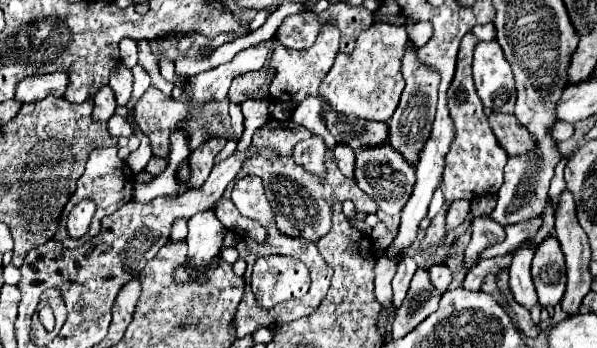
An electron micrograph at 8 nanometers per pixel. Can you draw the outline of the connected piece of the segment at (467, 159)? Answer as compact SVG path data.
M467 33L461 41L459 57L457 57L457 73L447 91L449 95L449 111L455 123L455 139L451 143L451 151L445 157L445 173L443 173L443 195L445 201L455 199L475 199L485 193L497 193L503 185L503 167L507 163L507 153L501 149L493 129L489 127L487 115L483 113L483 103L473 85L471 63L473 63L473 49L477 45L477 37Z

